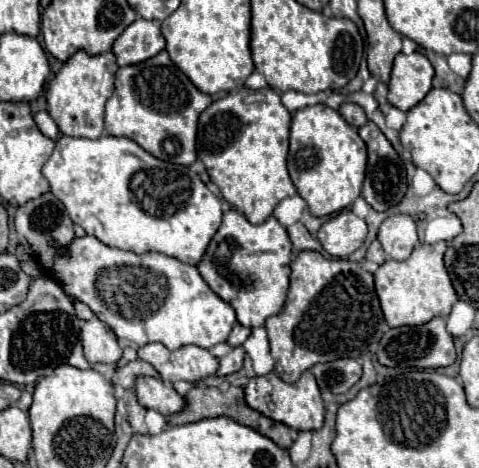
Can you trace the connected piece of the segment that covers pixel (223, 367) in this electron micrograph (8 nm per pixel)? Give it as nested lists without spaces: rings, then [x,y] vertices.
[[[232,348],[224,358],[220,358],[220,368],[218,368],[218,376],[228,376],[234,374],[242,368],[242,360],[244,360],[244,348]]]

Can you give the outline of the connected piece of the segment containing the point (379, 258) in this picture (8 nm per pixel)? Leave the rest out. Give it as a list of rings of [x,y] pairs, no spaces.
[[[374,240],[374,242],[368,246],[366,260],[372,260],[372,262],[376,262],[376,264],[382,264],[382,262],[386,260],[386,254],[384,254],[384,250],[382,250],[382,246],[380,246],[378,240]]]

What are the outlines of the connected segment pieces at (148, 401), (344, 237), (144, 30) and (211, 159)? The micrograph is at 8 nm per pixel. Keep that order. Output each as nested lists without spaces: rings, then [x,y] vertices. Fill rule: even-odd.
[[[152,376],[136,378],[136,398],[144,408],[158,410],[164,416],[180,412],[184,408],[184,398],[166,382]]]
[[[344,210],[332,216],[318,230],[318,240],[330,256],[346,258],[364,244],[366,234],[368,234],[366,222],[358,218],[354,212]]]
[[[136,18],[114,42],[112,50],[118,66],[144,62],[166,48],[158,22]]]
[[[240,88],[212,102],[198,120],[196,148],[210,180],[220,188],[222,198],[230,202],[252,224],[272,216],[282,198],[294,196],[296,188],[288,176],[288,132],[292,114],[282,106],[280,94],[272,88]]]

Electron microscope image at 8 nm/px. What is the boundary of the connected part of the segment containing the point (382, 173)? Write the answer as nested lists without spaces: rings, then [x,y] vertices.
[[[366,122],[366,126],[362,126],[358,130],[358,134],[368,146],[368,168],[366,168],[366,184],[364,184],[366,190],[362,188],[362,198],[364,198],[364,192],[366,192],[366,202],[374,210],[384,212],[384,210],[396,206],[404,198],[406,188],[408,188],[406,170],[404,170],[404,164],[402,164],[400,156],[392,148],[392,144],[386,140],[386,136],[380,132],[380,128],[374,122]]]

